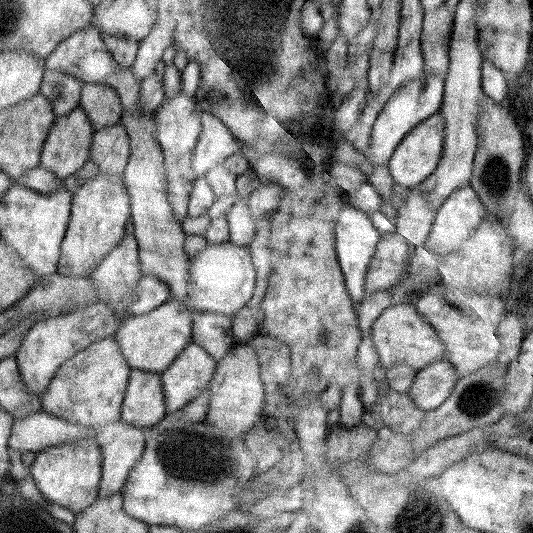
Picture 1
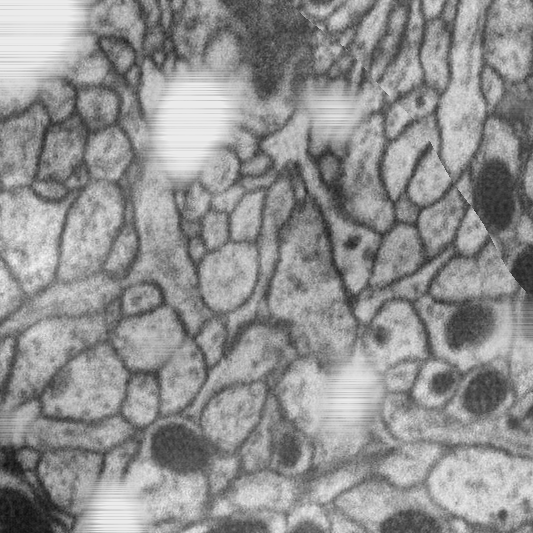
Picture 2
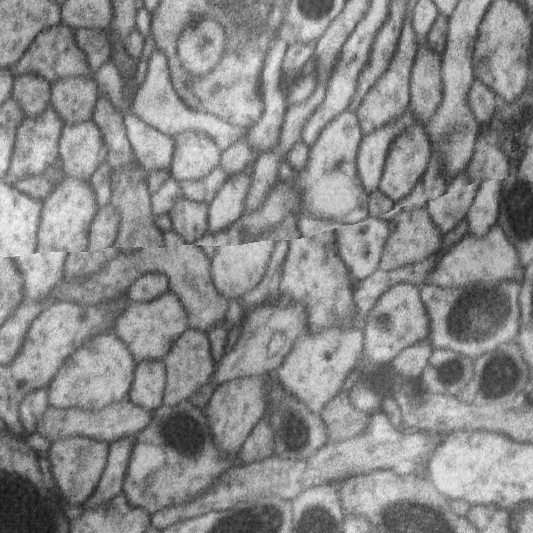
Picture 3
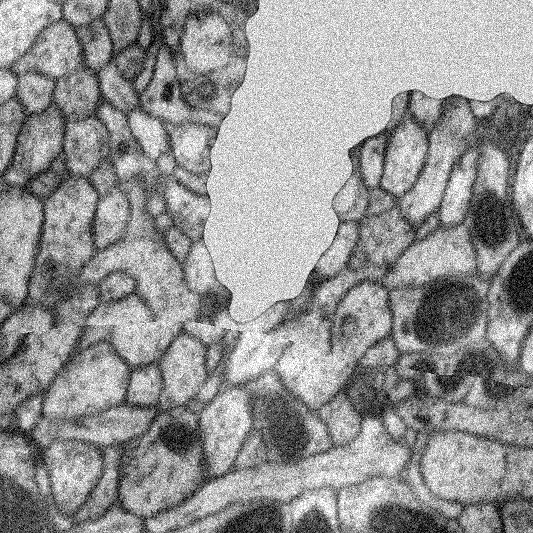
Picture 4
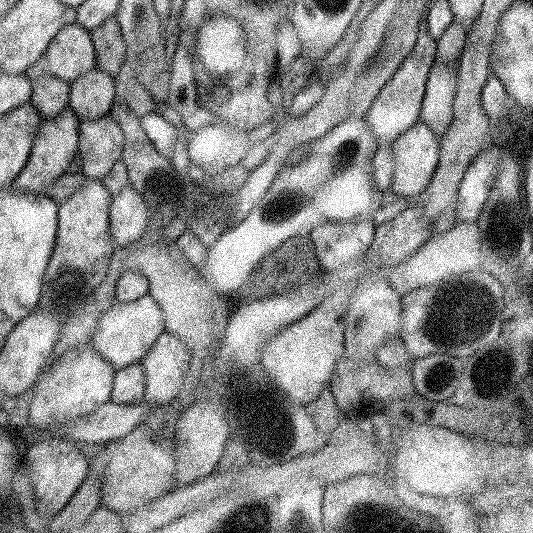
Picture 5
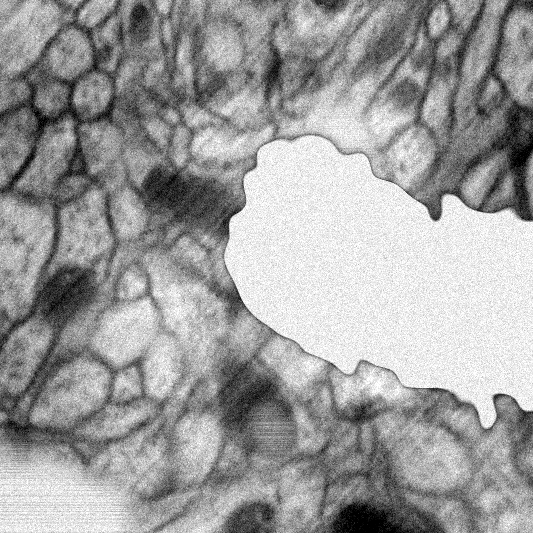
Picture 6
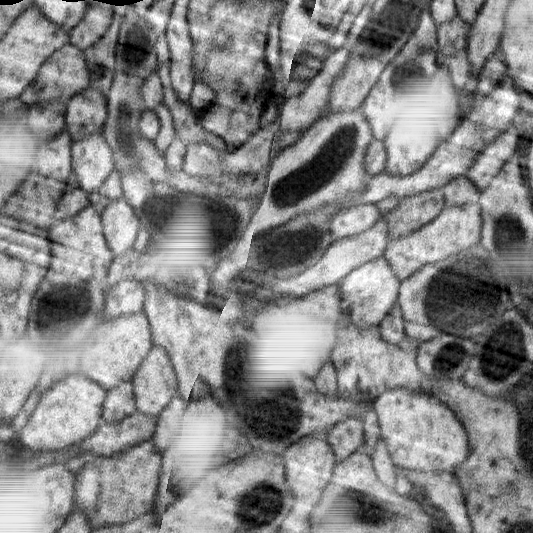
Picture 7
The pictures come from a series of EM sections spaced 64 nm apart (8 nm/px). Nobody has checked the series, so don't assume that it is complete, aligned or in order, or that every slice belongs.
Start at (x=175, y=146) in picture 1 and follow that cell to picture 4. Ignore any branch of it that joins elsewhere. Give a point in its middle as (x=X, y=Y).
(x=164, y=98)

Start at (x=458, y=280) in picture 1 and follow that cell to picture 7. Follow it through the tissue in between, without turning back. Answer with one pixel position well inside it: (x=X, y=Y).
(x=457, y=229)

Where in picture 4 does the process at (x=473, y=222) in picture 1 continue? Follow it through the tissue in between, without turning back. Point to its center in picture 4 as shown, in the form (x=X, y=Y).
(x=463, y=177)

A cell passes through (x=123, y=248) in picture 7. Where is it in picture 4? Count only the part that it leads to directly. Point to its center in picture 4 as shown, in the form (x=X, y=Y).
(x=115, y=209)

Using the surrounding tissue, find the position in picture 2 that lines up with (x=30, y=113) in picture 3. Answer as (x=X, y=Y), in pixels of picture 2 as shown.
(x=56, y=120)

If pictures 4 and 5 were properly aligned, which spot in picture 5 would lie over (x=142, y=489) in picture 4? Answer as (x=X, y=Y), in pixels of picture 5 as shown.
(x=128, y=487)

